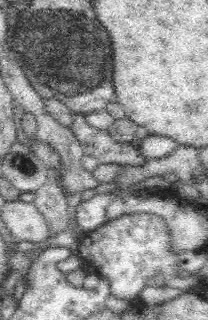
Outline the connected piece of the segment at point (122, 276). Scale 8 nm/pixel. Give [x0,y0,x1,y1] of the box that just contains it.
[78,213,190,301]

